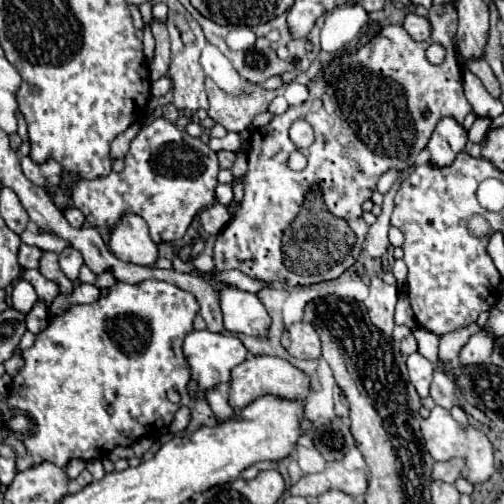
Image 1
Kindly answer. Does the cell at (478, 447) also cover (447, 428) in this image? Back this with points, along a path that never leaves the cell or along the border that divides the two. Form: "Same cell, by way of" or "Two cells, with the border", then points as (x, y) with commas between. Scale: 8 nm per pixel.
Same cell, by way of (462, 440)

